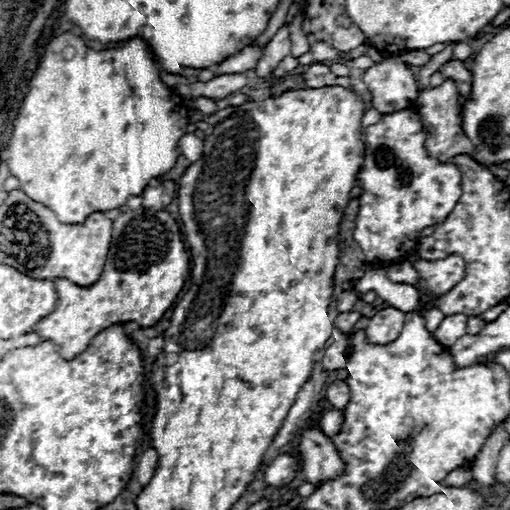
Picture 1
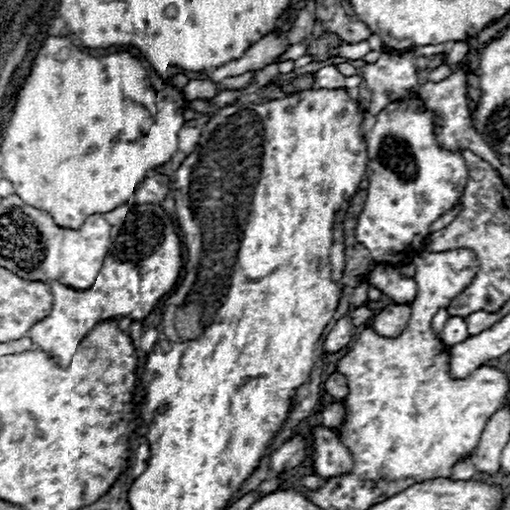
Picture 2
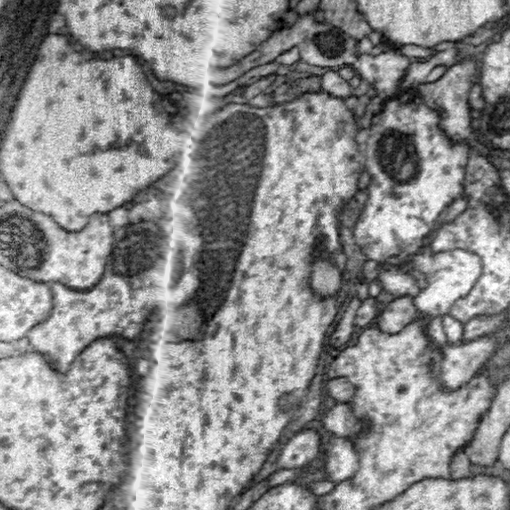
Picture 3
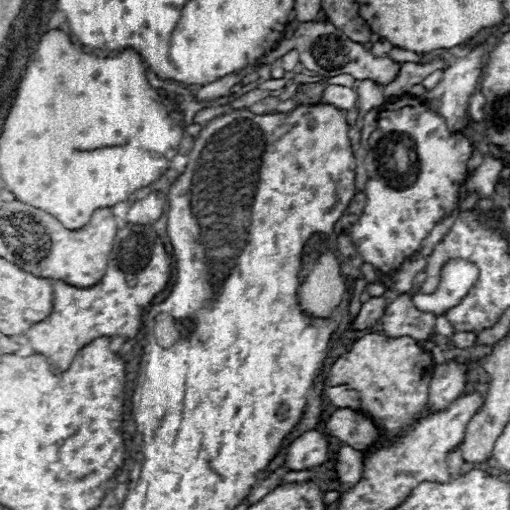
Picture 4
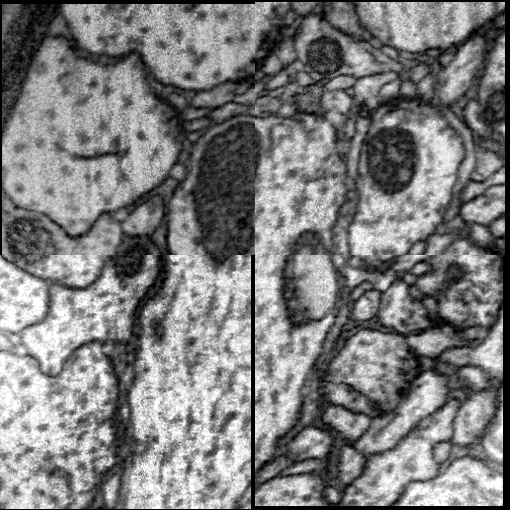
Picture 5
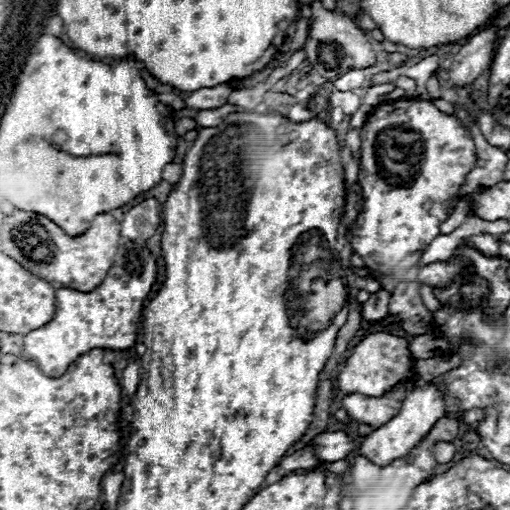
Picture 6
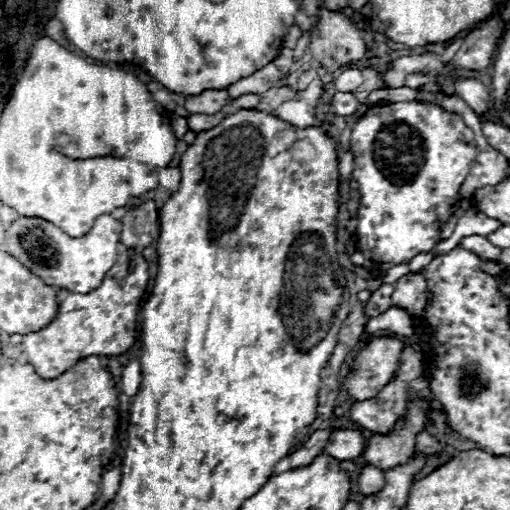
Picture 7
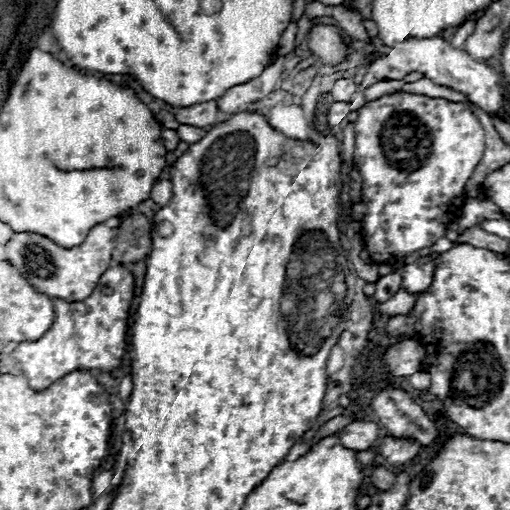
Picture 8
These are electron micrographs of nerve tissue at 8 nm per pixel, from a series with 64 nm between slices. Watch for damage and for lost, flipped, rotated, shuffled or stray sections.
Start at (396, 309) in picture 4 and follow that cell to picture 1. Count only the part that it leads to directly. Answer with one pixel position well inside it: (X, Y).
(385, 327)

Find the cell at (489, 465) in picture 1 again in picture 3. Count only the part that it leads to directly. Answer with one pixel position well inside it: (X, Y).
(483, 452)

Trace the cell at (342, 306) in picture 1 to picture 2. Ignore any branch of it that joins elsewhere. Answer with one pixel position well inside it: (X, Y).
(359, 297)

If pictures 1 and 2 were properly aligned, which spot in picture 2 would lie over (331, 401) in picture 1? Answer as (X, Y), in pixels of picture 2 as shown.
(329, 389)

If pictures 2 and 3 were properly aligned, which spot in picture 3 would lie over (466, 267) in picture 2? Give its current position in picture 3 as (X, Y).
(465, 269)

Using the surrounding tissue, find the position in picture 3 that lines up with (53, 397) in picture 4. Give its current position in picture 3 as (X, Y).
(52, 402)

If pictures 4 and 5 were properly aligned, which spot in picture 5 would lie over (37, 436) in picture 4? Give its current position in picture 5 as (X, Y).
(32, 434)

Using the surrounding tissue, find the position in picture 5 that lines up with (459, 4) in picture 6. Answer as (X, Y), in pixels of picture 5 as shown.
(453, 6)

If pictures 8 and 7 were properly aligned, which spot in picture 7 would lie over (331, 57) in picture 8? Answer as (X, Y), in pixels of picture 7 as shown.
(337, 49)

